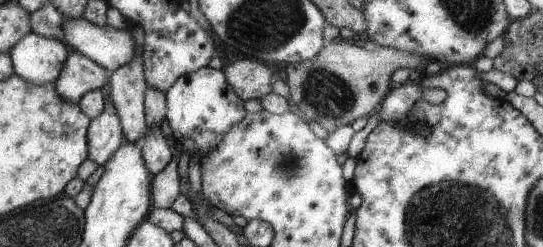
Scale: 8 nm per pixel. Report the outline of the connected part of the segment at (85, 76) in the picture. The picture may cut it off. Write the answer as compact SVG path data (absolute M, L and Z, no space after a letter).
M73 50L64 59L64 64L53 82L53 88L60 100L77 104L85 92L108 83L109 74L104 67Z

